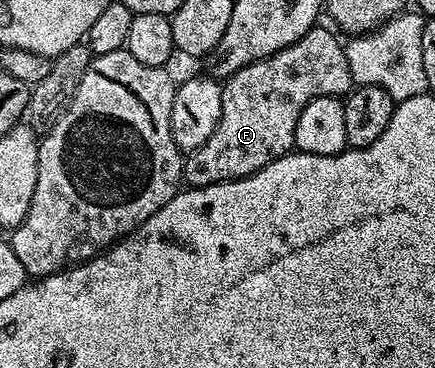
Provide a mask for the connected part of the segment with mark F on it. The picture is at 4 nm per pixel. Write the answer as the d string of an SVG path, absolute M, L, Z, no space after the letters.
M316 25L305 37L293 41L293 45L229 76L223 83L221 121L217 121L213 137L184 158L183 183L187 187L228 183L257 173L257 169L294 148L297 117L301 117L301 109L309 101L317 97L343 97L352 90L347 52L344 44L339 44L340 36L331 31Z

